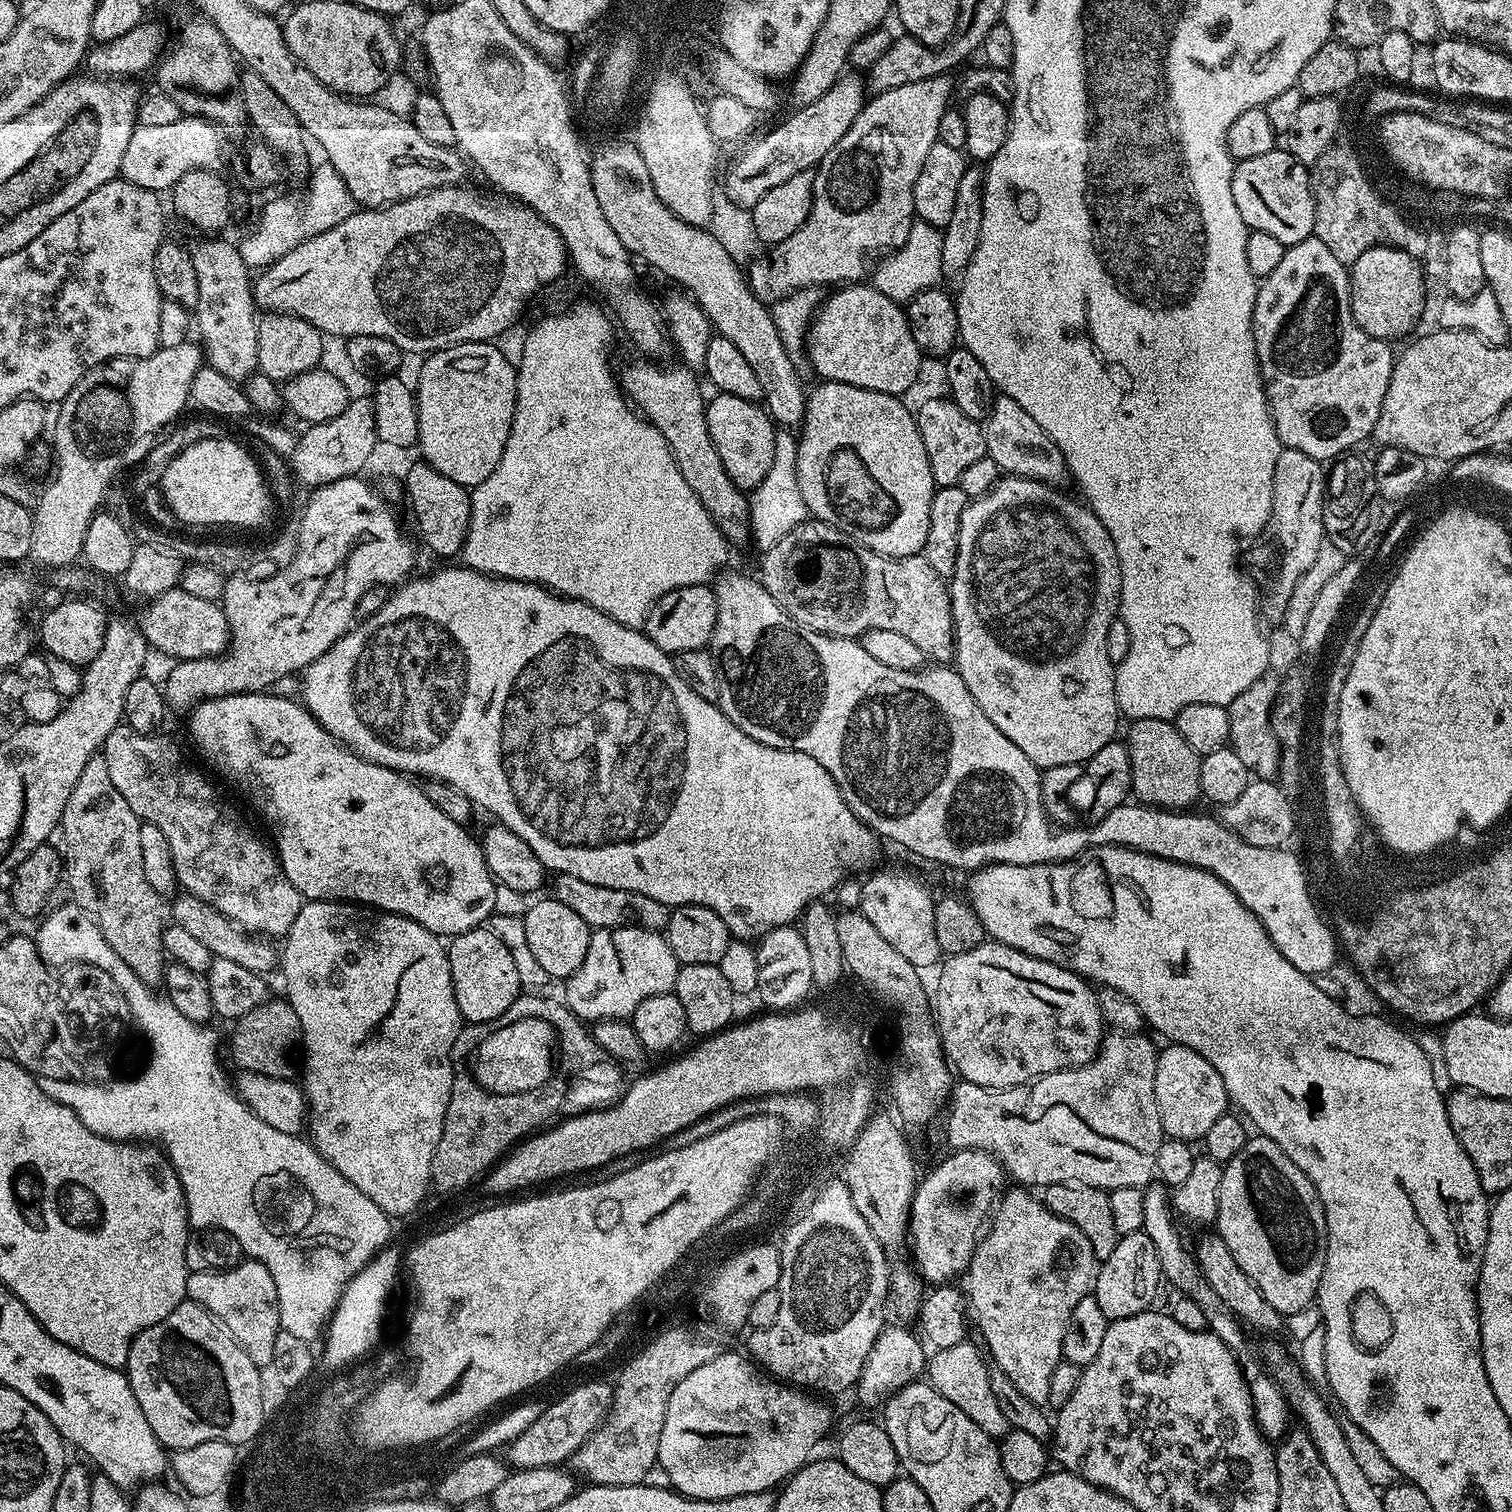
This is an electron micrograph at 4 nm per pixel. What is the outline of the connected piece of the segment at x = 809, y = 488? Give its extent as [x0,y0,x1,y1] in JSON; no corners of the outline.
[797,380,936,556]

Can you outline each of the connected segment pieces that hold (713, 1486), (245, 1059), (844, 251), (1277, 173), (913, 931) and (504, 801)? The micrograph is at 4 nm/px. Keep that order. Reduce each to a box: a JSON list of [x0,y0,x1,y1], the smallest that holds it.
[[657,1351,832,1500],[232,998,302,1080],[747,75,954,302],[1232,150,1315,246],[858,868,942,970],[298,566,881,942]]

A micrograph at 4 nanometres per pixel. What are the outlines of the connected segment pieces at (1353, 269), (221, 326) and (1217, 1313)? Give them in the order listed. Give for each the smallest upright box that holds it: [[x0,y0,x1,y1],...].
[[1350,246,1420,342],[191,238,258,382],[1143,1182,1246,1354]]

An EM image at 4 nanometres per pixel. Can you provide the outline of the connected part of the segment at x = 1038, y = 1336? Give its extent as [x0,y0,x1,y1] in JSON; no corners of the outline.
[966,1190,1100,1406]

